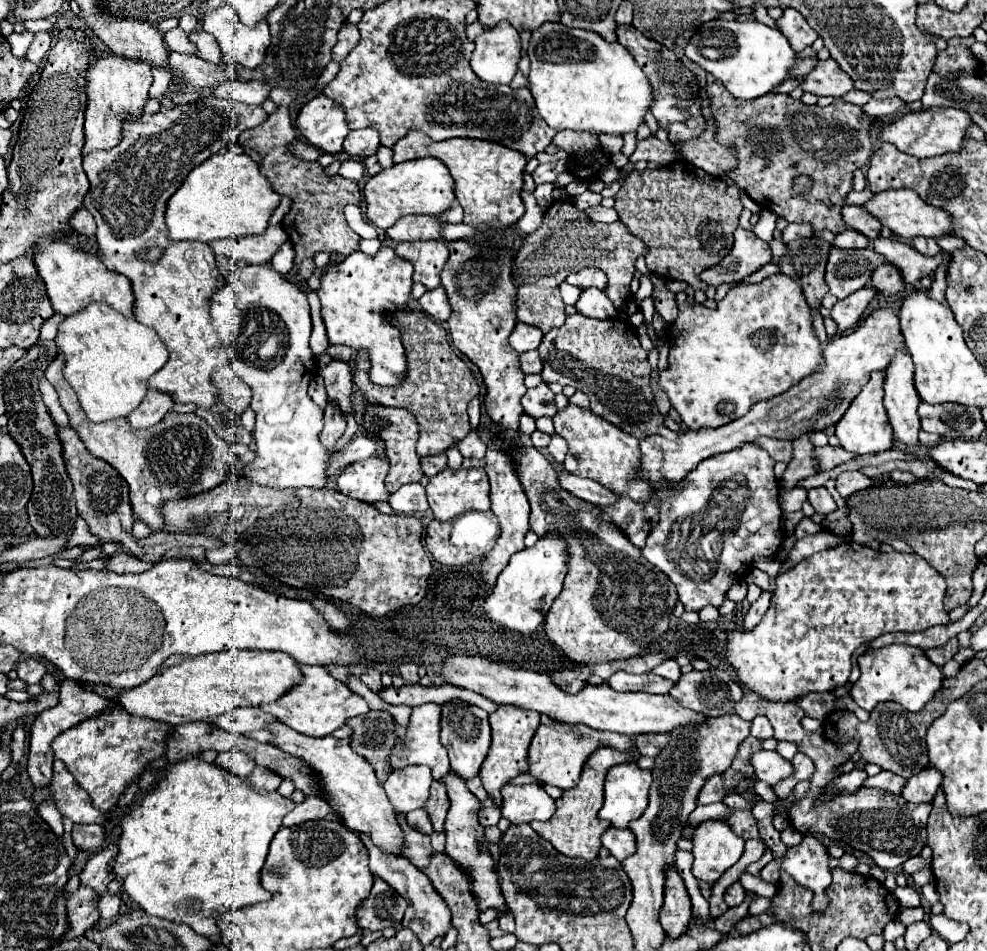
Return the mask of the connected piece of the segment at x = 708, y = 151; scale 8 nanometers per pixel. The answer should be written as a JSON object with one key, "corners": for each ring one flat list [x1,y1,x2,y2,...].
{"corners":[[713,115,704,116,707,120,707,129,699,139,693,139,693,143,685,143,681,147,681,155,685,155,687,161,697,165,699,169,715,175,715,177,725,177,729,171,737,167,735,159,735,147,727,147,715,139,717,129]]}

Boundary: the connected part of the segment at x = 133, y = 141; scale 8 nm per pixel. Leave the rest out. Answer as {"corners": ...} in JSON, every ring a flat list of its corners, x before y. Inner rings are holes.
{"corners":[[213,95,201,97,195,103,177,105,173,109,157,111,153,115,127,115,123,119,123,139,117,147,109,151,91,151,83,155,83,169,89,177,91,189,83,199,85,209,95,217,97,223,97,245,101,261,107,269,125,275,131,281,135,295,135,319,151,329,163,339,169,349,169,361,161,371,151,375,149,387,171,393,177,403,195,403,199,407,211,407,219,401,217,387,211,383,211,371,219,367,225,359,225,351,219,343,219,337,211,325,209,301,217,291,217,263,211,247,199,241,171,241,165,227,165,209,169,197,181,187,183,179,199,163,209,159,213,153,219,153,229,143,237,141,239,133,257,127,267,119,267,113,255,105,233,103,217,99],[159,247,163,253,157,261,143,261,143,255]]}

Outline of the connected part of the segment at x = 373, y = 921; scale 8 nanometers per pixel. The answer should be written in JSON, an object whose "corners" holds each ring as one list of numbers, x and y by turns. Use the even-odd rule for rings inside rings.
{"corners":[[375,877,373,889,365,901,357,907,357,923,369,931,383,931,385,927,397,927,405,915,407,901,397,895,383,879]]}

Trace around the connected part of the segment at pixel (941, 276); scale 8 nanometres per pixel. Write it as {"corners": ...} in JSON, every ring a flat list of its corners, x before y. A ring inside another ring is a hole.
{"corners":[[941,267,941,271,937,271,937,277,935,277,935,281,931,285,931,291,929,291,929,297,935,299,941,305,947,305,947,299,945,299,945,273,947,273,947,267]]}

